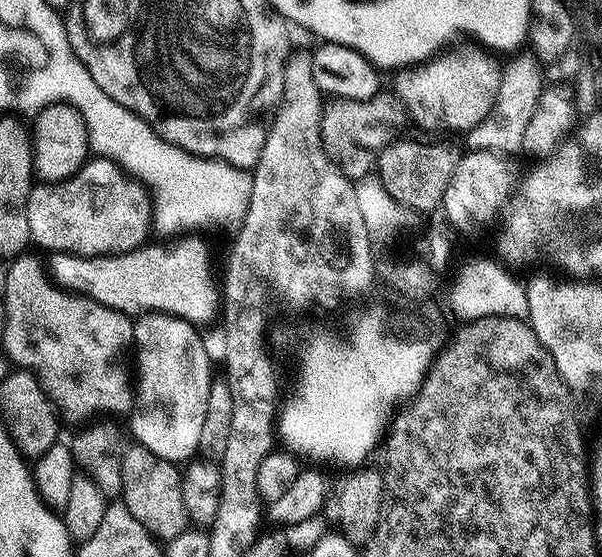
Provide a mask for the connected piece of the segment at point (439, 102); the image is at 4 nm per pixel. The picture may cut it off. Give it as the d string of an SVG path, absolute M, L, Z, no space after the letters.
M472 45L429 56L419 63L401 68L395 74L395 96L404 104L407 116L411 120L413 117L422 128L467 131L482 123L482 119L486 119L486 115L498 104L502 69L500 73L499 63L487 48Z

